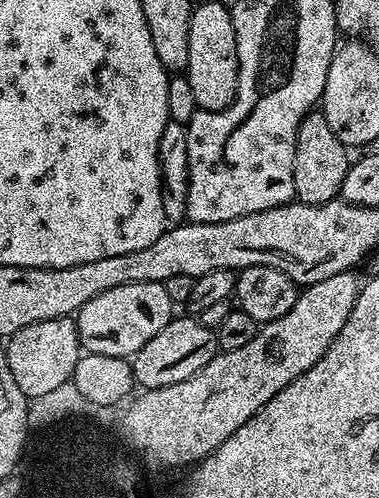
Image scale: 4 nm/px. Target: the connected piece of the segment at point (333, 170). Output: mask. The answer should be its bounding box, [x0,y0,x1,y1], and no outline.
[293,111,352,205]

